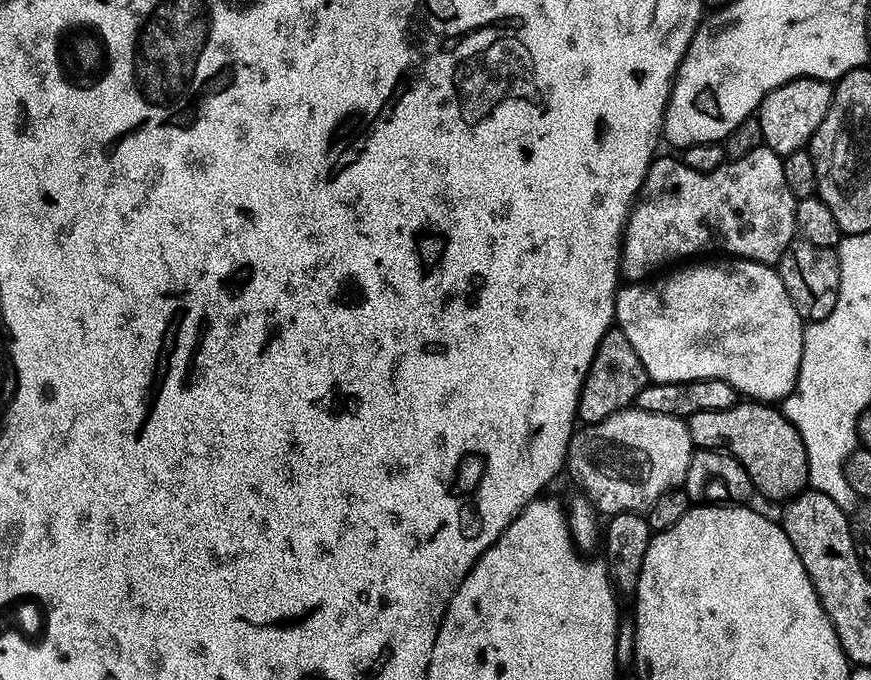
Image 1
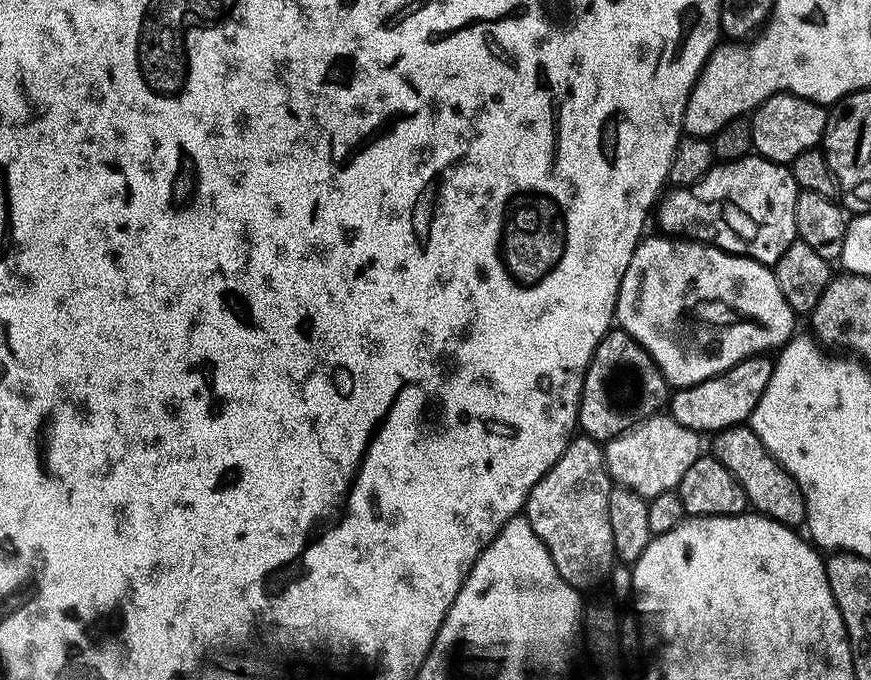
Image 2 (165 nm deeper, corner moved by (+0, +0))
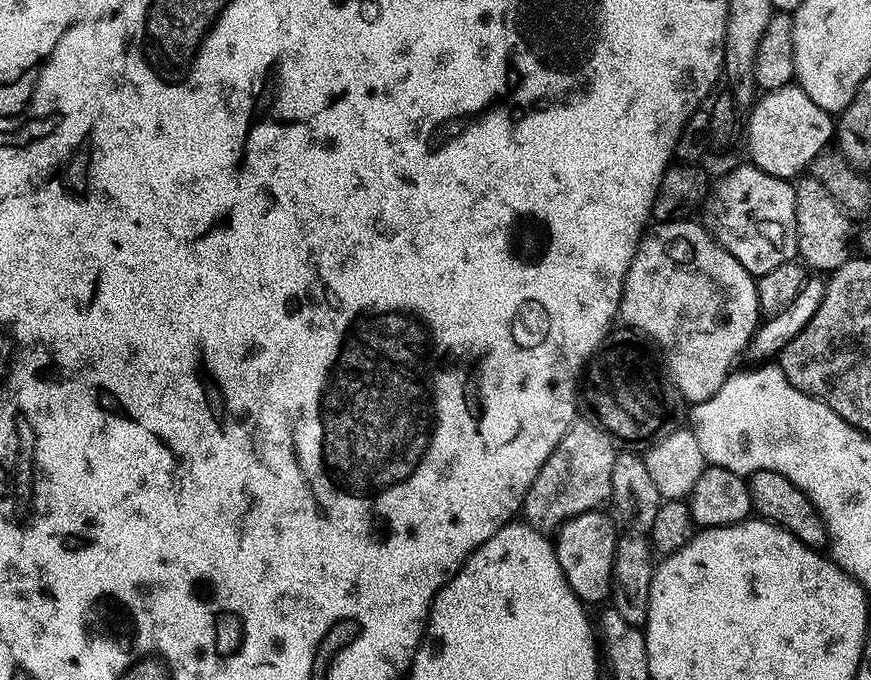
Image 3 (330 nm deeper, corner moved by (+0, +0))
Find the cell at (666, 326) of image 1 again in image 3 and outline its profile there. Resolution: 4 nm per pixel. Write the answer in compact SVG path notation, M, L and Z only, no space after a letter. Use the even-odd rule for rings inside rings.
M695 219L686 220L665 220L657 223L641 240L640 245L636 247L634 258L628 267L628 273L624 279L624 289L620 295L620 311L619 319L625 320L629 329L635 330L637 333L643 334L659 351L662 353L662 359L672 377L672 383L679 395L688 399L688 402L697 404L703 400L709 400L716 391L718 391L728 379L733 371L735 362L739 356L747 349L748 341L752 339L753 334L762 320L760 311L760 303L758 302L758 294L756 293L756 280L747 272L747 270L732 257L732 255L723 248L718 241L713 240L708 234L708 229L703 223L697 222Z

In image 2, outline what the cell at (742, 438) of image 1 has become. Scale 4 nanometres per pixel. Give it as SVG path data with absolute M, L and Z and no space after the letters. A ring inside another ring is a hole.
M751 427L724 428L715 433L711 440L711 455L715 456L718 462L722 462L722 466L726 466L730 474L734 474L746 494L749 505L759 515L769 516L774 522L785 524L788 528L799 529L805 523L806 506L798 482L794 482L792 475L771 456L766 446L762 446Z

